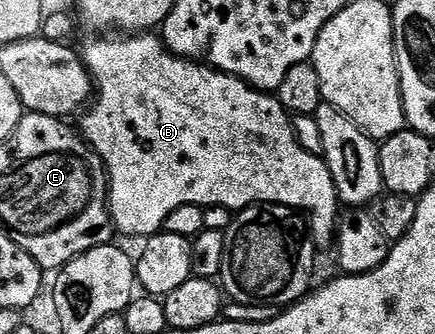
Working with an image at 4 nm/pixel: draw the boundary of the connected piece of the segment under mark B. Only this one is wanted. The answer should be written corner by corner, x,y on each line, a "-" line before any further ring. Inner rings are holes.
147,31
137,35
110,35
105,39
98,39
102,41
90,41
83,49
80,49
80,56
82,61
86,65
86,70
90,72
90,77
94,80
94,96
92,98
92,104
81,114
82,125
80,124
80,132
85,137
87,143
93,147
102,157
102,162
106,164
106,175
108,178
108,204
110,206
110,219
114,222
115,230
119,234
122,233
126,237
139,237
139,239
145,239
147,237
153,237
155,233
159,232
165,226
168,215
172,215
172,211
176,211
176,207
181,205
200,205
203,207
209,207
211,205
223,205
224,208
237,211
240,209
246,209
249,205
283,205
289,209
296,209
301,211
308,218
308,228
310,236
314,238
314,244
319,250
326,249
335,244
336,241
336,226
338,224
338,218
340,216
340,202
338,200
338,192
334,186
334,180
332,175
328,171
325,160
322,157
312,155
308,151
304,151
304,147
300,147
300,143
296,139
294,134
294,122
291,114
286,112
285,107
278,102
277,96
274,93
264,93
261,89
254,89
248,83
244,83
238,77
233,77
227,73
220,72
219,69
213,69
210,65
204,65
197,61
187,61
185,57
177,57
175,53
170,52
163,43
161,36
155,35
153,32

